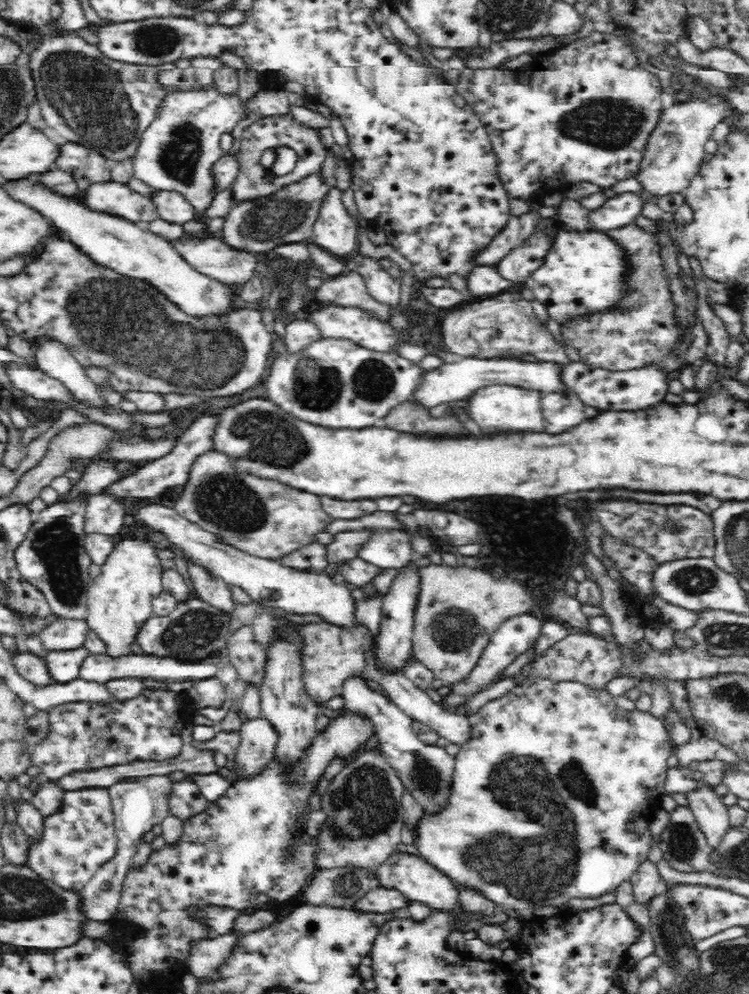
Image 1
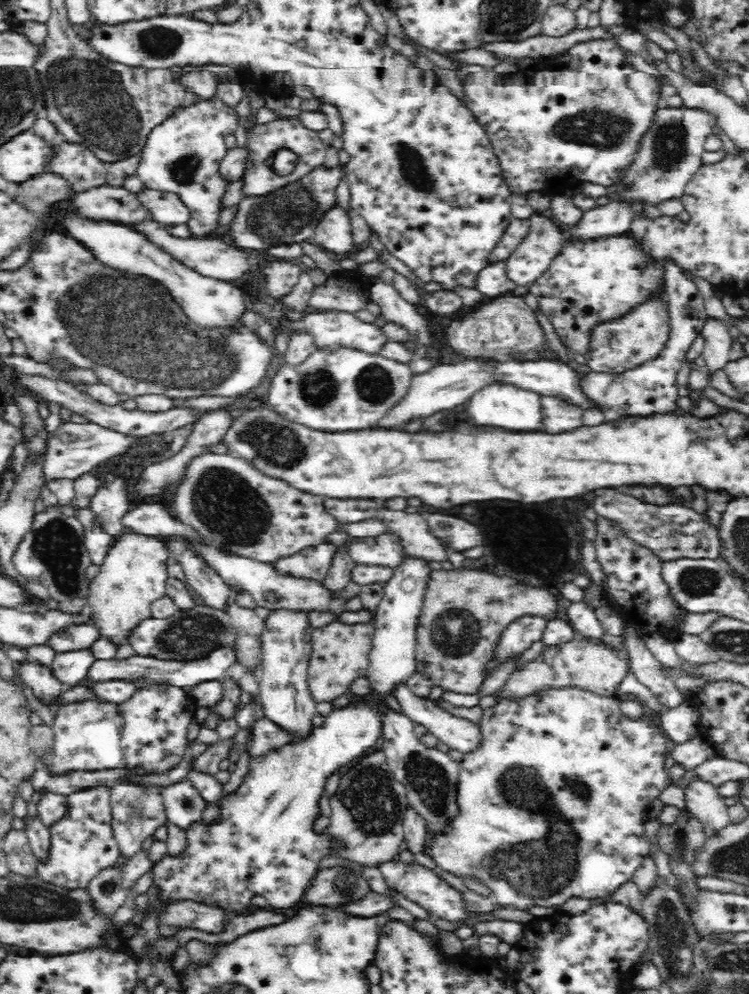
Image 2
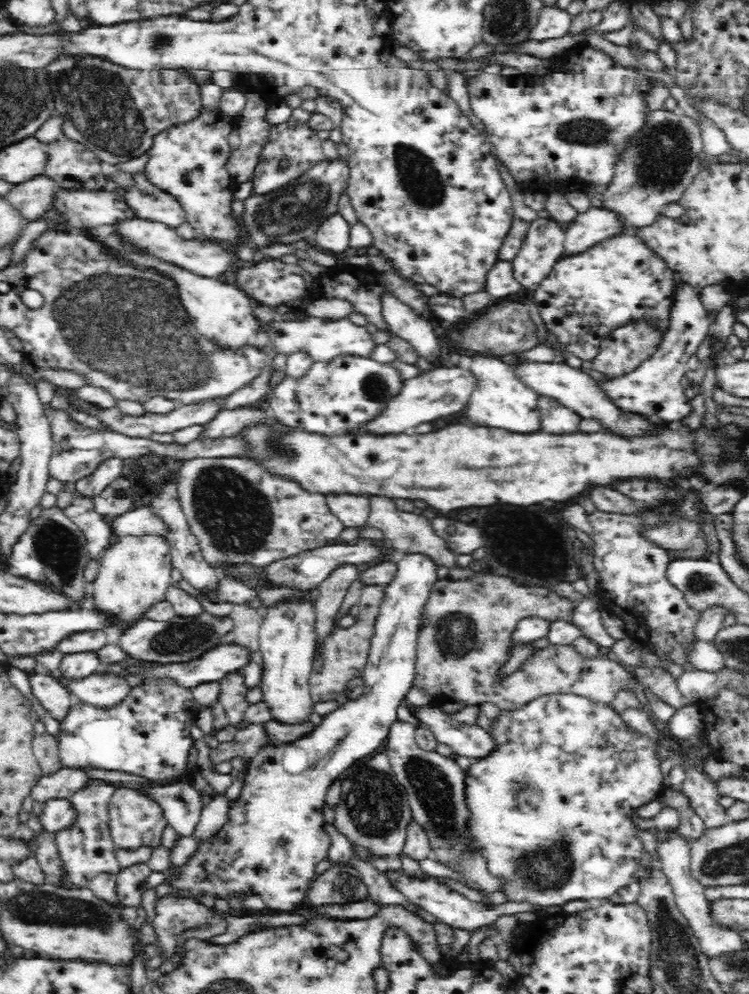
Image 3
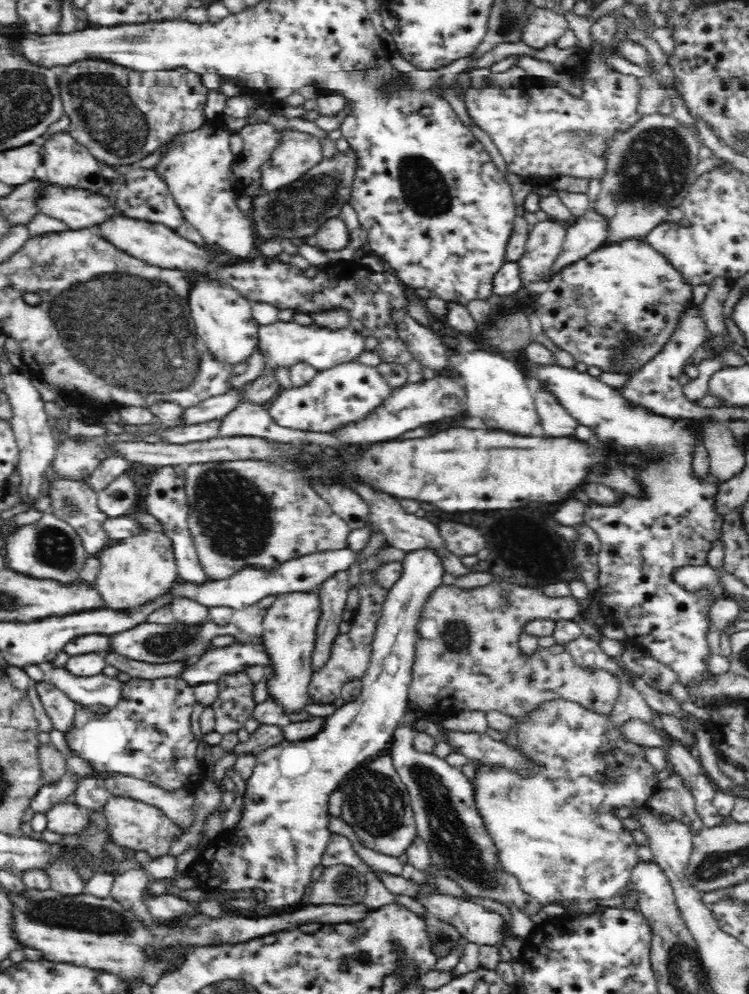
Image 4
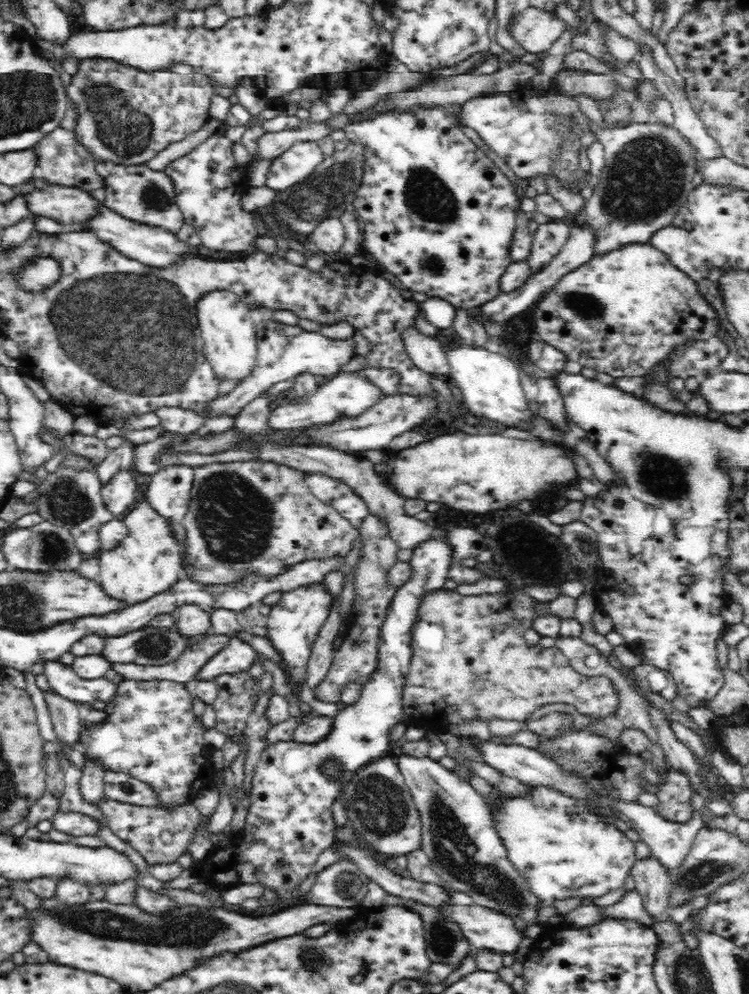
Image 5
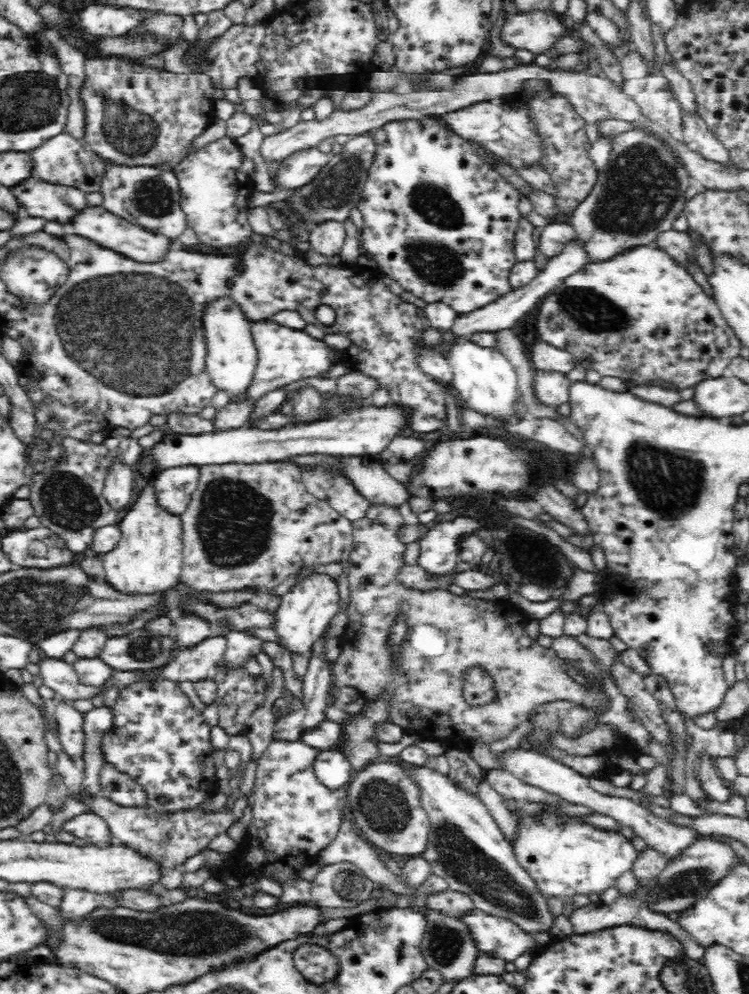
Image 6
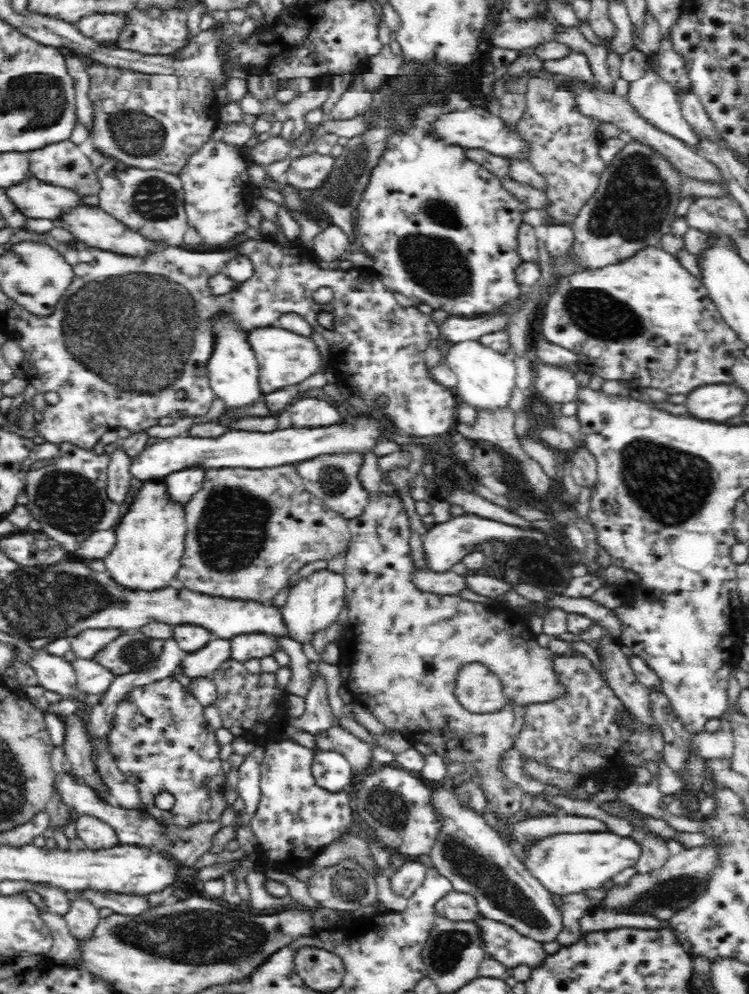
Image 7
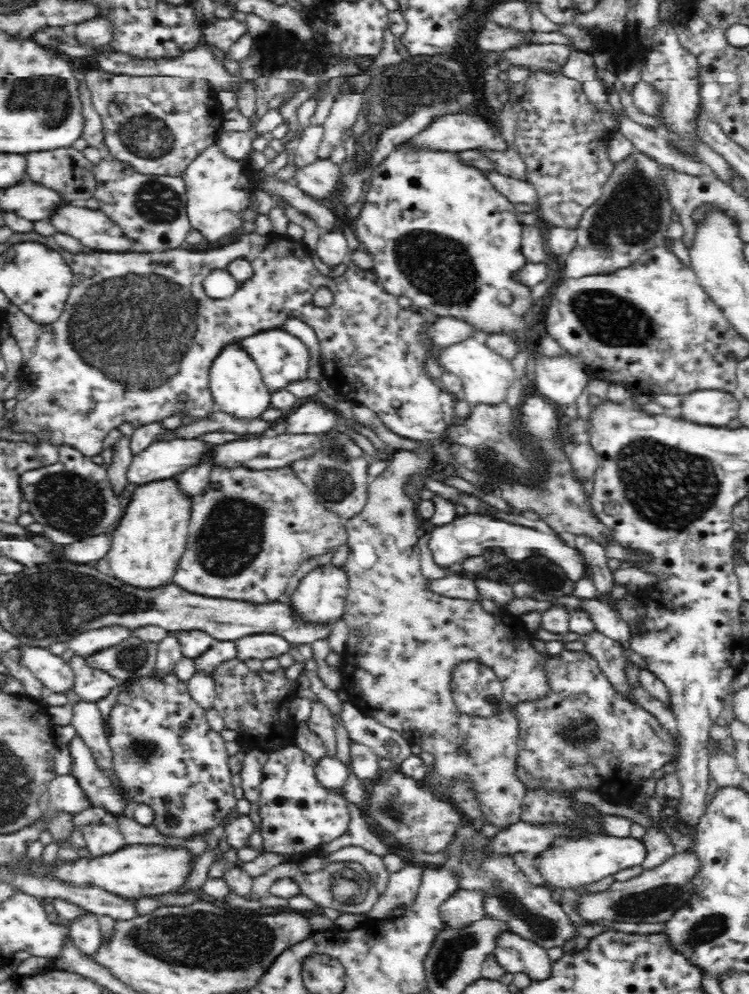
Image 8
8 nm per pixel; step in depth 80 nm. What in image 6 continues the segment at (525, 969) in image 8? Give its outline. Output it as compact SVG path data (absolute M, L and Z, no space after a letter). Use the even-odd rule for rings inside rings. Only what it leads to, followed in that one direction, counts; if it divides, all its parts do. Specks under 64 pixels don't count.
M473 909L467 910L463 915L457 917L466 925L467 932L474 941L474 945L478 951L488 953L490 956L500 958L506 962L513 962L516 958L525 952L534 954L537 950L536 942L531 938L518 923L508 918L502 918L500 915L492 915L484 910Z

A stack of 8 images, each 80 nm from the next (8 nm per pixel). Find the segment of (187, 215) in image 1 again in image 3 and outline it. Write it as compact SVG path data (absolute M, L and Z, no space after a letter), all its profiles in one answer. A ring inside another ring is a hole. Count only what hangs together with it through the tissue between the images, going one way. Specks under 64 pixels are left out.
M141 174L136 177L139 177L139 180L132 190L117 188L120 193L126 195L124 199L136 210L136 216L174 228L187 221L184 207L173 194L148 184L146 180L141 179Z

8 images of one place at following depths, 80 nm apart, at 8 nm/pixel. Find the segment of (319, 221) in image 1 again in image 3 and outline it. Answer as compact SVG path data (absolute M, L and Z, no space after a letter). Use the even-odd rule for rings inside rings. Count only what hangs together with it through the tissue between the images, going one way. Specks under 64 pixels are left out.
M336 211L320 222L315 232L315 246L324 251L344 252L350 248L350 224Z

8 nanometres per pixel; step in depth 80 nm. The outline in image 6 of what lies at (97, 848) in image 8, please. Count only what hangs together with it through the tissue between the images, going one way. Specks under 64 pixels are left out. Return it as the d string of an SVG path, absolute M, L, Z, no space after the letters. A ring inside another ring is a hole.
M94 812L79 814L65 820L61 824L61 830L84 839L86 844L97 845L100 842L113 843L110 840L112 836L107 822Z

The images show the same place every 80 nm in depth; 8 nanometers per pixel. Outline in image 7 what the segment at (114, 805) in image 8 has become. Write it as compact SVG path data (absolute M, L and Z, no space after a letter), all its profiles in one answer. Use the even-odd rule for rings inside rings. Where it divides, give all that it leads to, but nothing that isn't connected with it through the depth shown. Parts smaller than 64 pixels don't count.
M75 712L59 716L59 719L66 728L61 748L66 754L67 762L86 781L86 785L90 785L101 797L101 794L105 793L105 786L97 775L95 763L90 759L93 749L82 717Z

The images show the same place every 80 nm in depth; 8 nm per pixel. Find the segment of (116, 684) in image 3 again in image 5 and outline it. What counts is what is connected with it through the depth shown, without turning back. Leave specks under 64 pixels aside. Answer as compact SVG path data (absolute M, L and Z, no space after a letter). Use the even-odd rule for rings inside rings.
M58 661L45 663L43 674L50 690L77 704L92 704L96 700L110 704L118 694L118 685L104 675L86 679L78 676L70 665Z

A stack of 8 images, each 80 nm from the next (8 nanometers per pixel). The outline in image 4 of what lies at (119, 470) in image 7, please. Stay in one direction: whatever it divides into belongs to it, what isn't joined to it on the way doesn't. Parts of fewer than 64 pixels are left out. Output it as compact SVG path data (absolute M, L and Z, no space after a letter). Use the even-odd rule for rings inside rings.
M122 474L109 486L97 493L98 509L108 517L126 515L134 511L136 505L135 483L128 475Z

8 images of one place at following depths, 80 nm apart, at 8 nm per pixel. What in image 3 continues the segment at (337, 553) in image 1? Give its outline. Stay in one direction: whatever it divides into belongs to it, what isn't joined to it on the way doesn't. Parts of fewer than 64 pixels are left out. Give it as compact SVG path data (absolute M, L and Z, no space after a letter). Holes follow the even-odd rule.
M340 563L317 584L315 609L316 644L321 643L334 630L336 615L350 584L358 578L359 572L352 563Z

